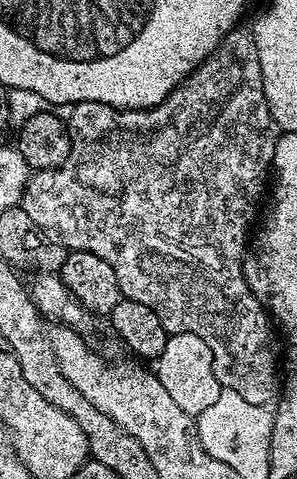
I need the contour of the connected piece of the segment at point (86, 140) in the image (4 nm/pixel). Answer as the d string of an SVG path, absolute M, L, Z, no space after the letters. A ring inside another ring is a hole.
M242 29L230 30L229 34L224 36L221 46L217 48L215 54L200 64L188 77L183 80L167 98L159 105L147 107L144 111L127 111L120 107L112 107L111 105L103 105L102 103L79 103L72 108L73 111L67 115L67 126L69 128L69 140L71 141L71 153L67 157L64 165L51 171L38 171L30 174L29 185L26 187L20 206L27 213L27 217L31 217L31 221L35 221L35 225L39 225L44 231L52 233L56 238L65 244L69 251L86 251L87 253L95 253L95 257L103 257L103 261L107 261L107 265L111 265L111 269L115 269L115 278L119 281L119 289L122 296L131 301L139 301L139 305L147 305L147 309L155 309L155 317L159 317L159 321L163 321L163 329L168 331L170 335L175 333L195 333L195 337L203 337L203 341L207 341L207 345L213 354L213 368L215 369L215 377L221 382L222 388L227 391L239 393L239 397L243 397L243 401L251 401L251 405L269 405L278 398L279 395L279 367L277 371L277 351L273 348L273 331L275 335L275 327L271 322L271 316L268 311L262 307L260 301L253 296L251 289L245 280L245 274L241 268L241 260L244 259L247 250L247 240L250 238L249 222L253 219L253 214L257 211L257 202L261 199L261 194L266 194L267 183L265 187L265 174L270 174L273 166L273 158L275 157L275 145L277 144L278 132L275 130L275 124L271 117L271 109L267 97L263 93L263 81L261 80L261 66L259 65L259 53L255 49L255 41L252 34L248 30Z

